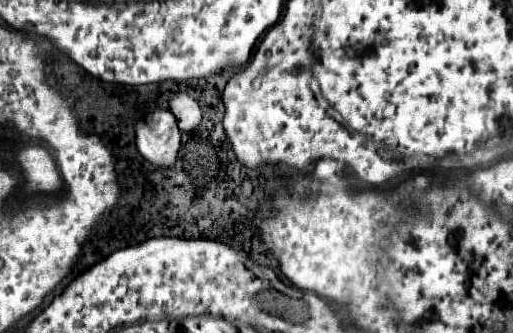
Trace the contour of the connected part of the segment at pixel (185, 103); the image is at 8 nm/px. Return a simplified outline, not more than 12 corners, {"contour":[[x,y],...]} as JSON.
{"contour":[[188,93],[170,99],[180,131],[194,131],[202,119]]}

